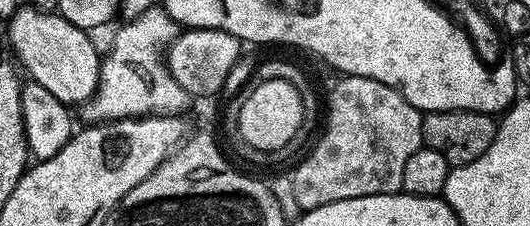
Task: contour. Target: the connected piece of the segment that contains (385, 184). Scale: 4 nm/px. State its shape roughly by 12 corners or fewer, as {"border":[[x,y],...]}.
{"border":[[339,78],[290,173],[301,210],[402,189],[424,119]]}

